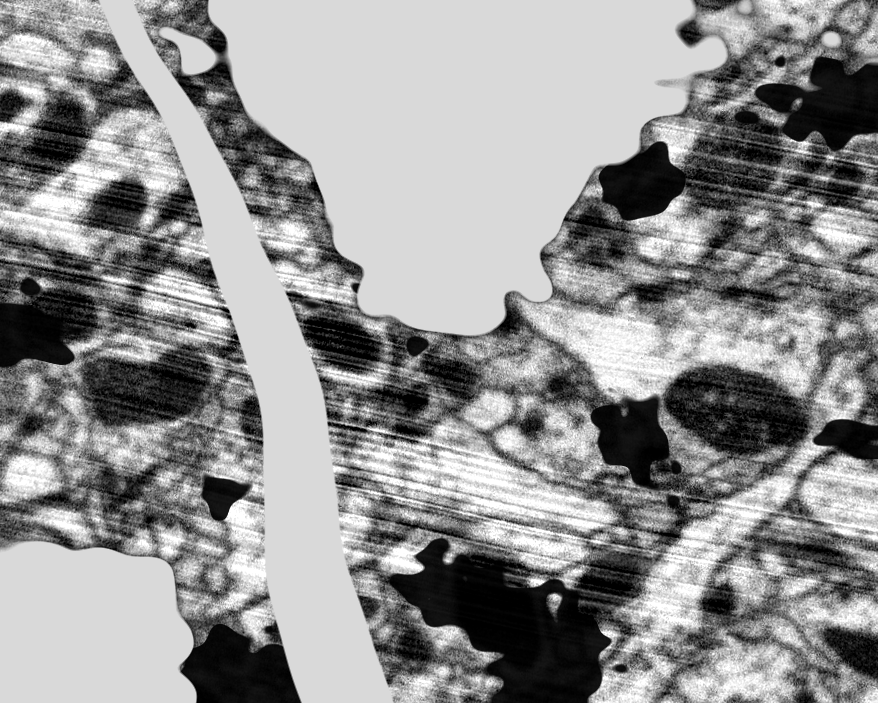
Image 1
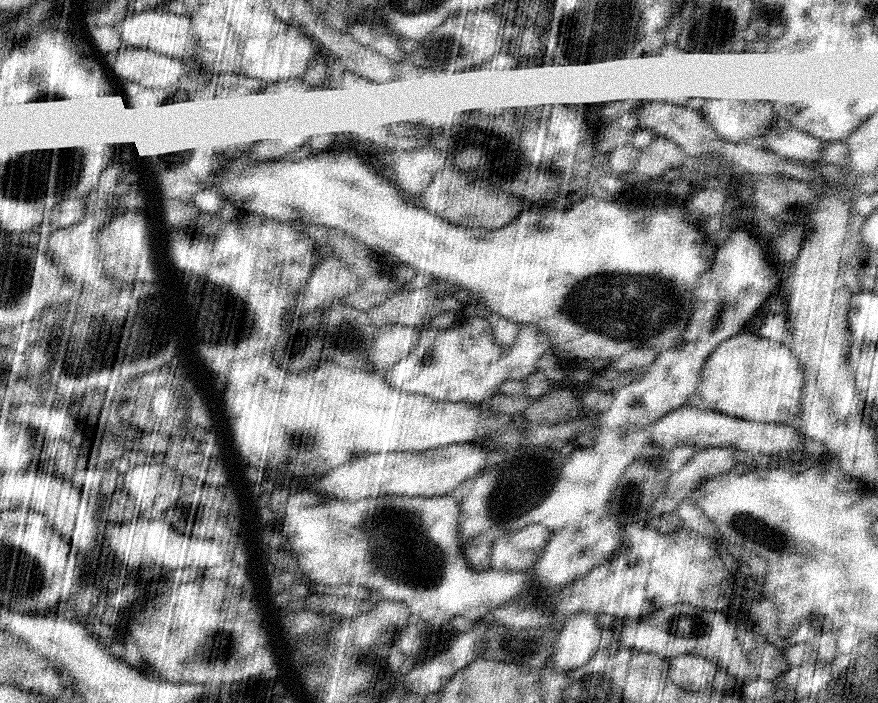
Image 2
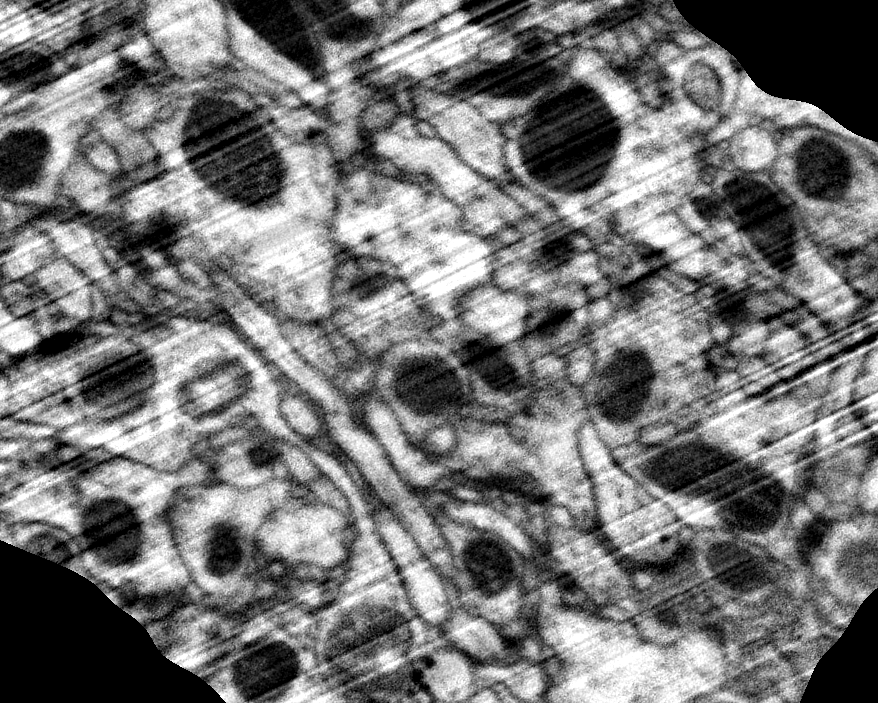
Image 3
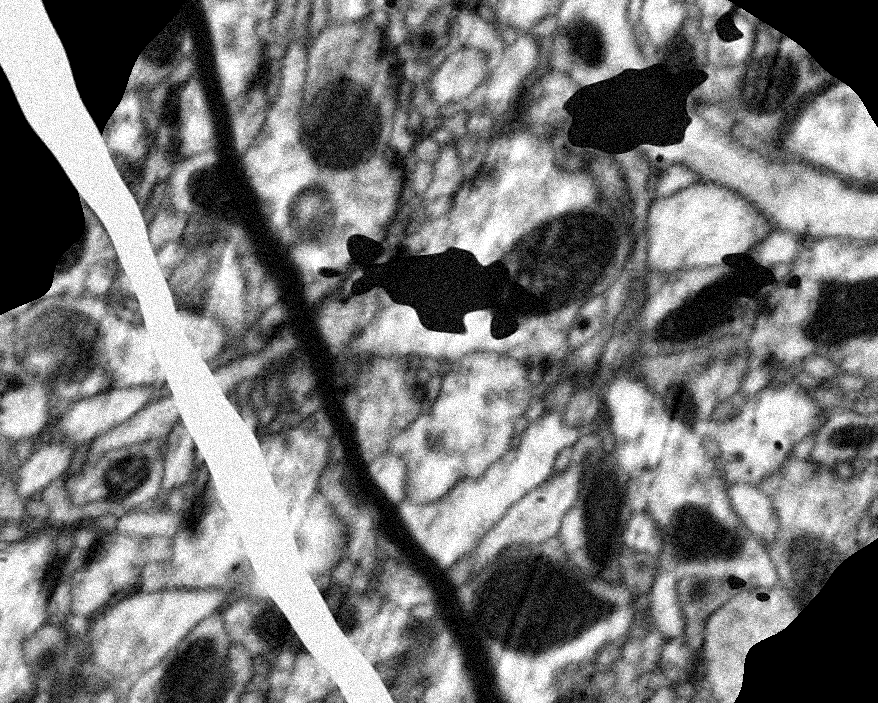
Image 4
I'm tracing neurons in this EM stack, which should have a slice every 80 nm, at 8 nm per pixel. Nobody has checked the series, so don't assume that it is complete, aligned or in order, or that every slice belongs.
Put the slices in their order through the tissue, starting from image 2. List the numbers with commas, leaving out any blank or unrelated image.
2, 1, 4, 3

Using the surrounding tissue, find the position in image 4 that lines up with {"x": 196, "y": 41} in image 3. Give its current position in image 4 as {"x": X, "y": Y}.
{"x": 688, "y": 232}

